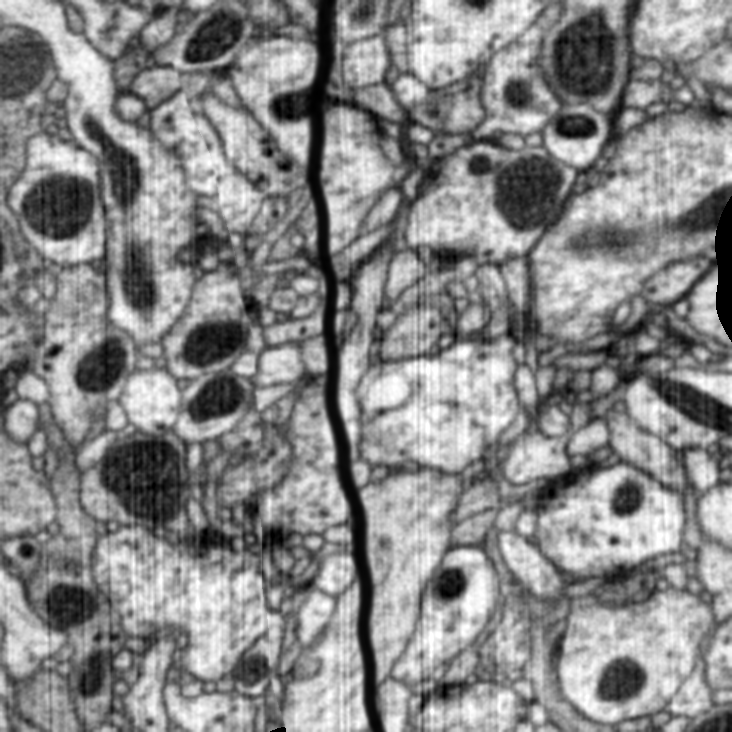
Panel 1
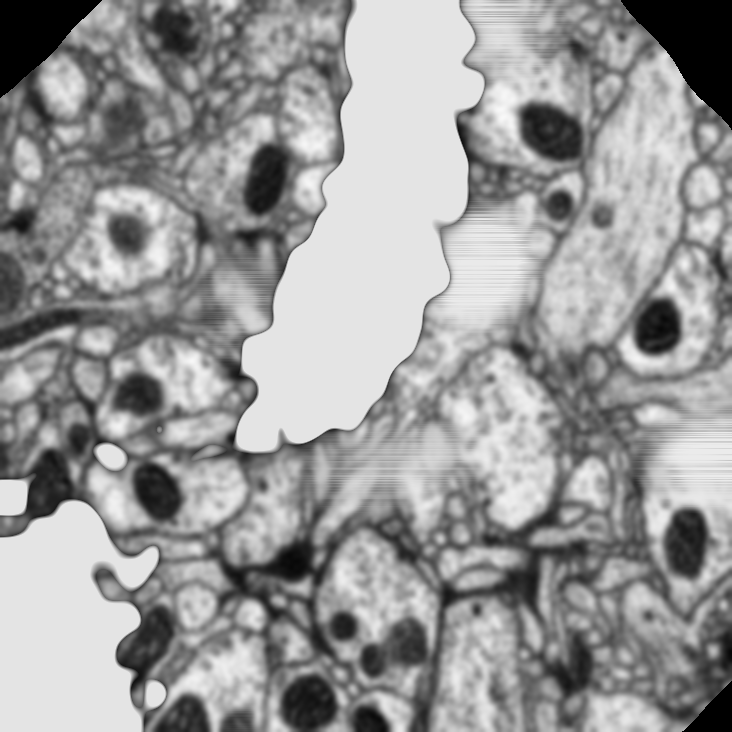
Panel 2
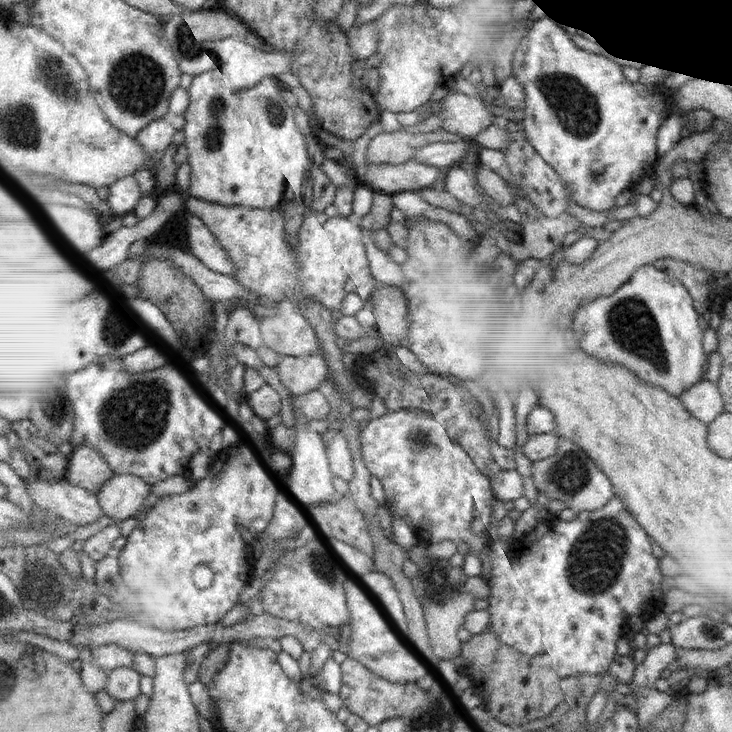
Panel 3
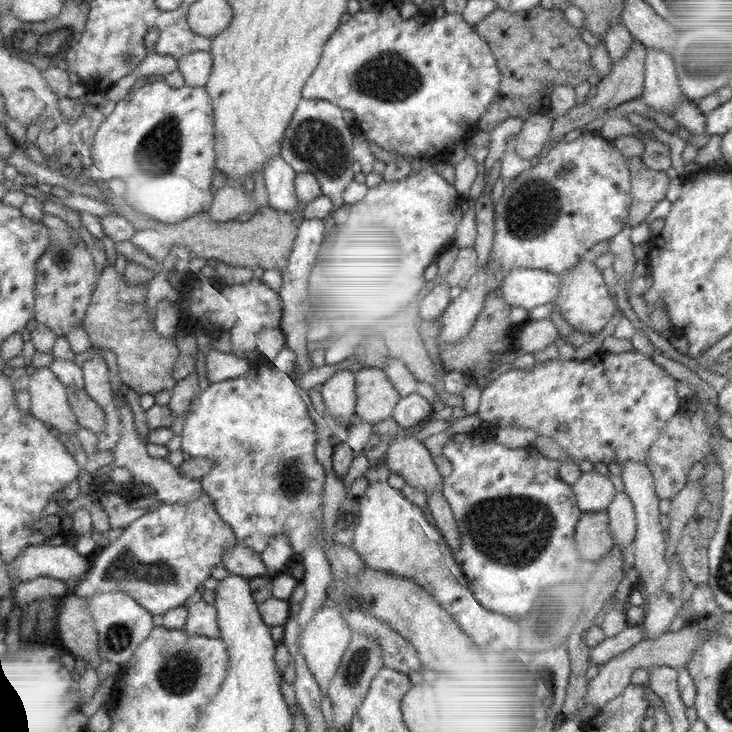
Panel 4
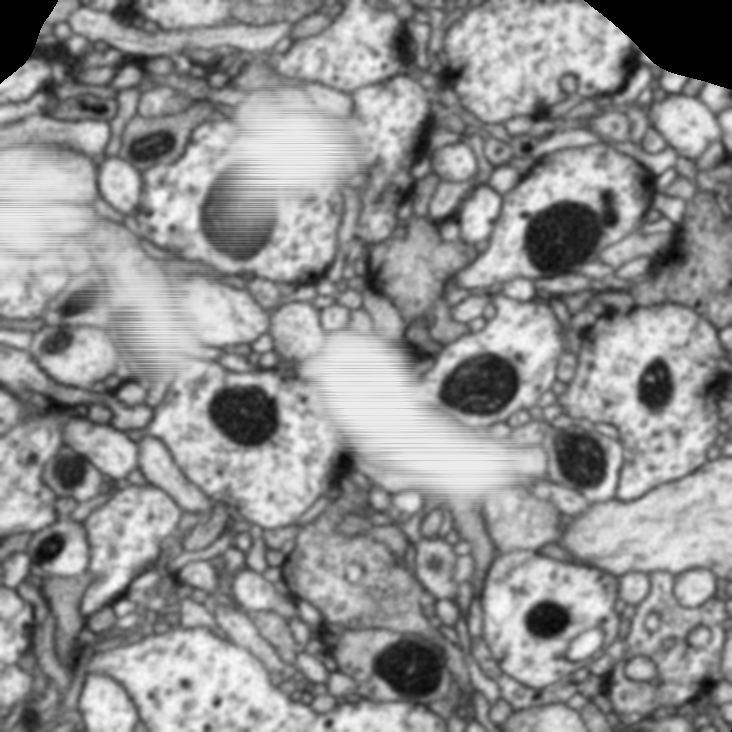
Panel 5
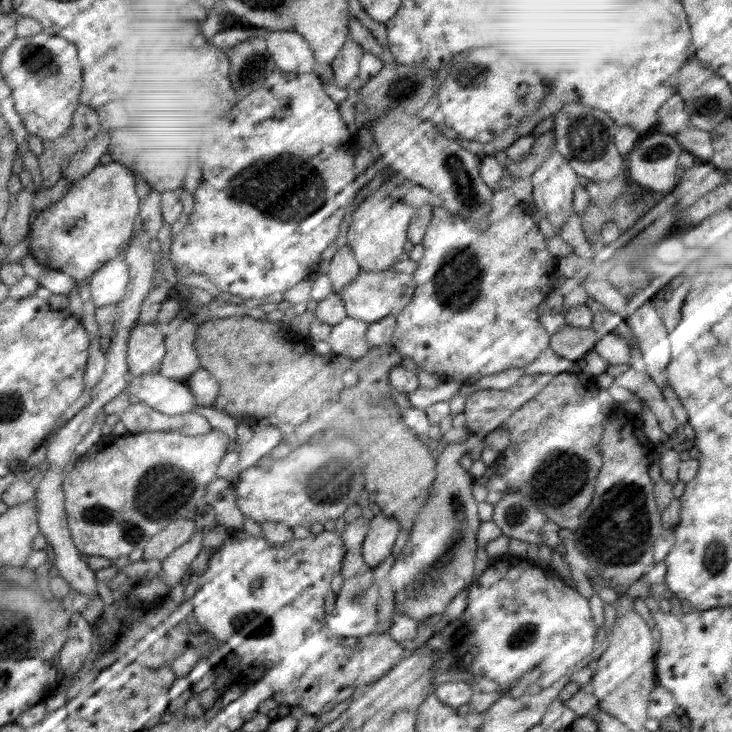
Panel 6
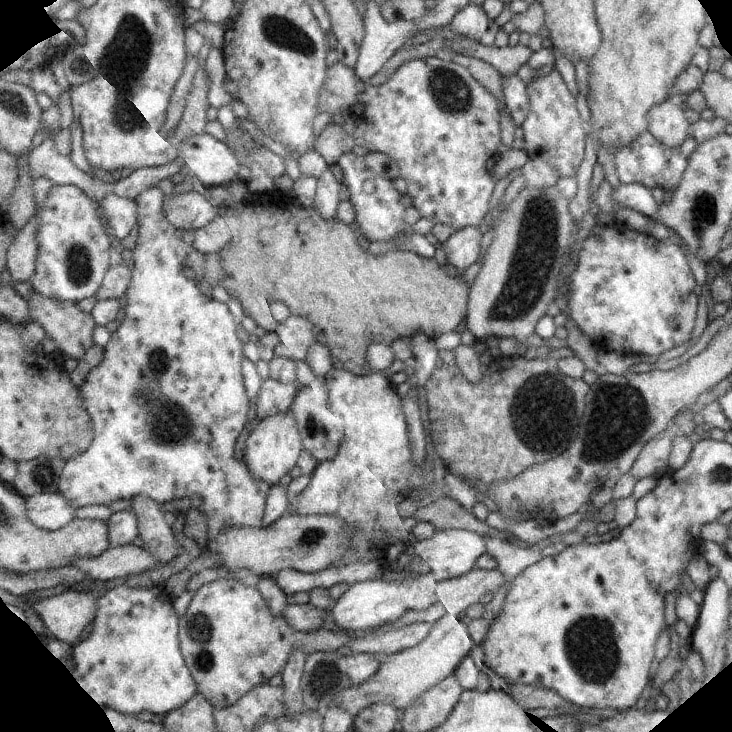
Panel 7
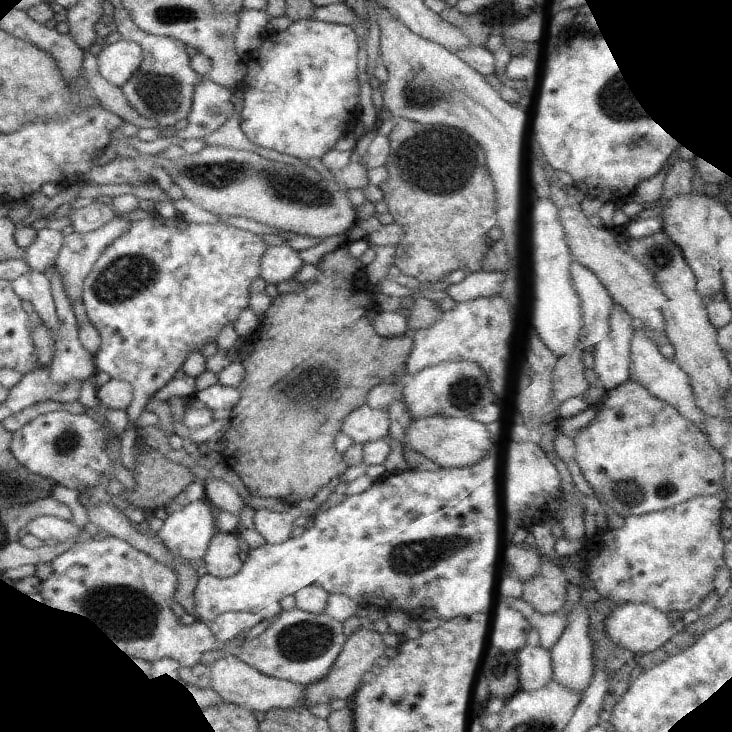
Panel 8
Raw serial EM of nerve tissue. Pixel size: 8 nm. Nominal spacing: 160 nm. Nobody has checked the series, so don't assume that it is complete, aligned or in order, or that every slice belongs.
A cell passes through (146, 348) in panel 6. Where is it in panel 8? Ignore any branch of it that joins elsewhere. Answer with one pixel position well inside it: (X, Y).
(222, 560)

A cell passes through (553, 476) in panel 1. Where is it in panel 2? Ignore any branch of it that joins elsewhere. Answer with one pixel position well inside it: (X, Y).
(592, 482)

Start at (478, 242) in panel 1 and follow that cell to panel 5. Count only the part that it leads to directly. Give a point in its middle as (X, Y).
(129, 532)

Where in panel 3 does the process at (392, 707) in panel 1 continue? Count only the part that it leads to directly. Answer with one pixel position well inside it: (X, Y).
(703, 400)

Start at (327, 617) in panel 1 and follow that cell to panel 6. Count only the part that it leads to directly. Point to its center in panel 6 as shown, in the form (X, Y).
(355, 615)

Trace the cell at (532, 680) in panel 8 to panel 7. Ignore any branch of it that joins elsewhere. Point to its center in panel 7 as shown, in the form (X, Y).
(48, 511)

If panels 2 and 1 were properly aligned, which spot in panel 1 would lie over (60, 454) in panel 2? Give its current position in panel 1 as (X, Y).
(201, 50)

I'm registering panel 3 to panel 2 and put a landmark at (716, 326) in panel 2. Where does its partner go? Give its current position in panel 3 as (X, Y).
(687, 298)

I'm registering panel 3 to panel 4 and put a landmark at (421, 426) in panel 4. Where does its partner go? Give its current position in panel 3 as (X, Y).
(243, 405)

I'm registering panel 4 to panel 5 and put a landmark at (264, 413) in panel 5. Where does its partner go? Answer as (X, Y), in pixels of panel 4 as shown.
(293, 448)

